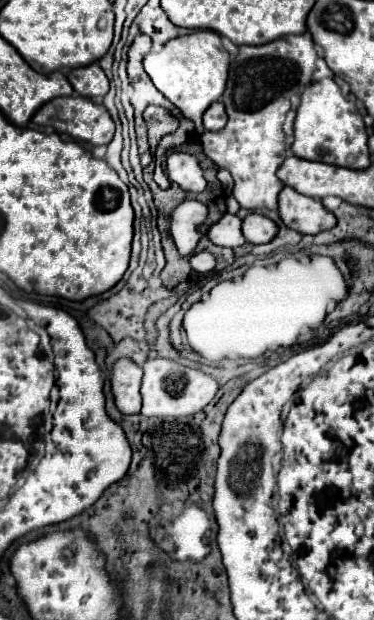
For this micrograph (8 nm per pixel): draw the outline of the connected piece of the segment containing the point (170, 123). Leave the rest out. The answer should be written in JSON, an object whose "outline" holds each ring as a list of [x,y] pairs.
{"outline":[[[150,105],[144,111],[144,121],[148,125],[150,143],[158,143],[164,135],[172,133],[178,127],[178,119],[174,119],[174,115],[170,115],[168,111],[162,111],[162,107],[154,107],[154,105]]]}

